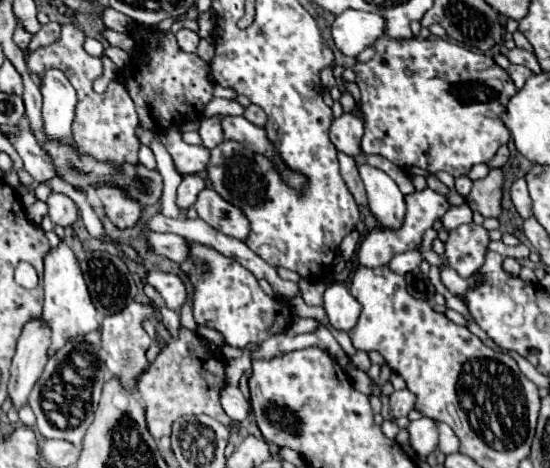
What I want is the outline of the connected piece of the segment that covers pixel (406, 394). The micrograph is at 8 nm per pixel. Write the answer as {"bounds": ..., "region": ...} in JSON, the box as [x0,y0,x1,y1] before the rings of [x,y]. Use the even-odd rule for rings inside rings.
{"bounds":[390,389,416,417],"region":[[[408,389],[394,391],[390,395],[390,409],[394,417],[406,417],[414,409],[414,403],[416,403],[416,397]]]}

